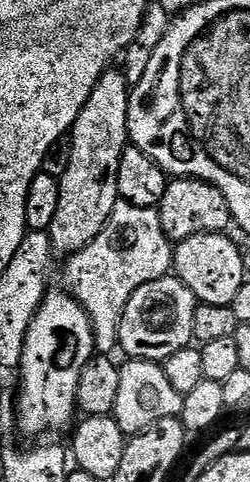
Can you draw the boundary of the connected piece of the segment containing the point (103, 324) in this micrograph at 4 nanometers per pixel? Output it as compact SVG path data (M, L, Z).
M121 200L113 208L103 231L85 249L70 255L66 262L66 285L87 309L91 325L95 327L95 349L100 355L111 356L119 345L119 325L129 296L133 296L141 284L172 273L173 243L165 228L161 228L161 216L156 207L137 208L137 204Z

